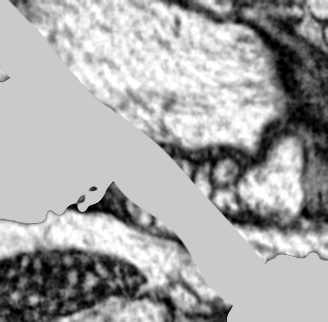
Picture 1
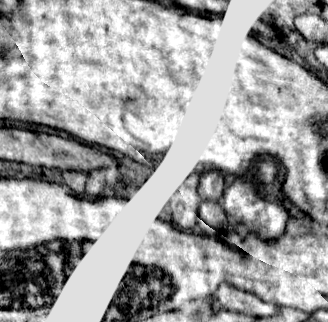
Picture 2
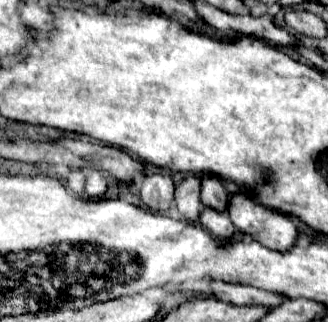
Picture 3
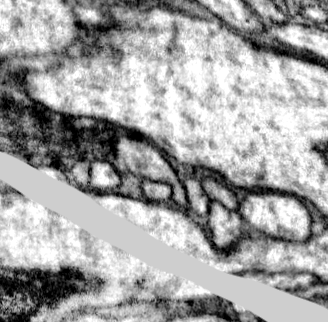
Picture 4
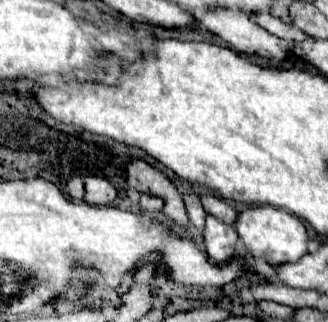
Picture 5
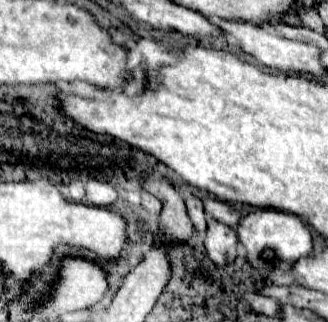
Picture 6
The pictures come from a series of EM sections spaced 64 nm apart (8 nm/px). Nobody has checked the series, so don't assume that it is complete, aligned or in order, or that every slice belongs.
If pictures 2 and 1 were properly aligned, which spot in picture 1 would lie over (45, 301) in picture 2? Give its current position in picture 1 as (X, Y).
(35, 321)

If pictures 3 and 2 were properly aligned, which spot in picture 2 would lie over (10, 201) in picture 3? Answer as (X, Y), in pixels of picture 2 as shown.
(9, 203)

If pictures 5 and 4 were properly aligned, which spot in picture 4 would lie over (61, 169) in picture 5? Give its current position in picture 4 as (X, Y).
(66, 158)

